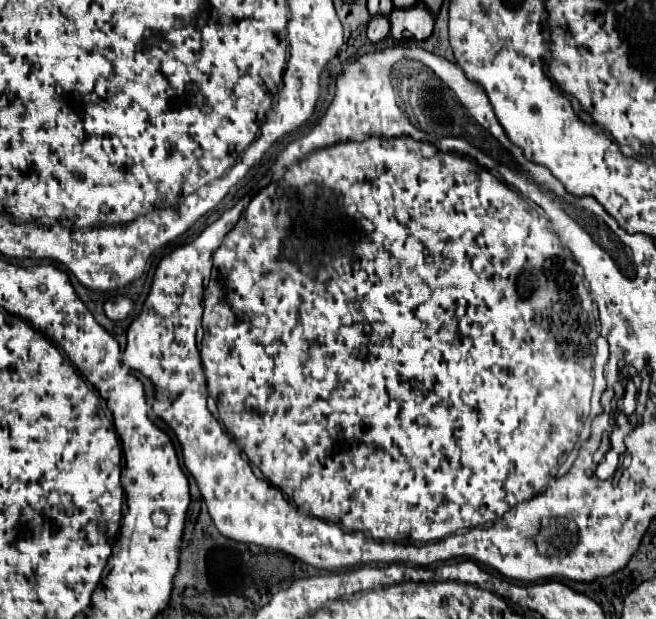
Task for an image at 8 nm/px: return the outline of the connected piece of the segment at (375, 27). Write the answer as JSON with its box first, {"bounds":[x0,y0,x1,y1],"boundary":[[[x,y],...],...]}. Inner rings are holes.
{"bounds":[367,16,389,42],"boundary":[[[375,16],[371,18],[367,26],[367,38],[369,42],[381,42],[389,34],[389,20],[385,16]]]}

